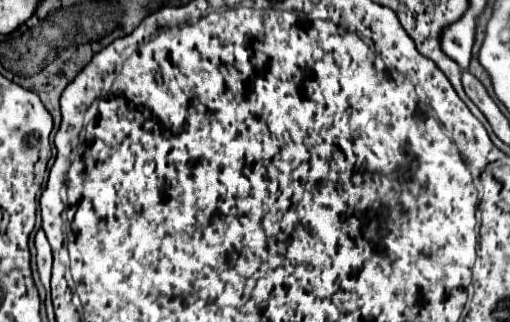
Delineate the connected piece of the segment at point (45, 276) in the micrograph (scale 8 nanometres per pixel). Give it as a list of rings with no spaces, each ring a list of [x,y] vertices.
[[[40,229],[36,233],[36,249],[38,249],[38,255],[36,255],[36,263],[38,263],[38,273],[40,273],[40,281],[44,285],[44,289],[50,293],[50,267],[52,267],[52,249],[50,249],[50,243],[44,235],[44,231]]]

